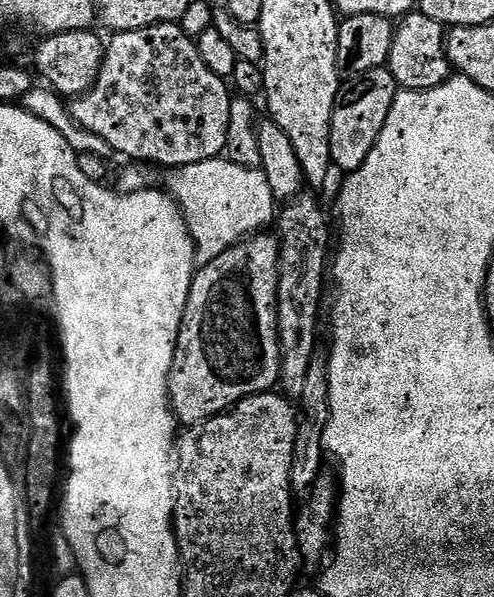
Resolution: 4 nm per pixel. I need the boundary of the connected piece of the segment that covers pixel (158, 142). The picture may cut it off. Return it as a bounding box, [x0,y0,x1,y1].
[71,22,233,168]

